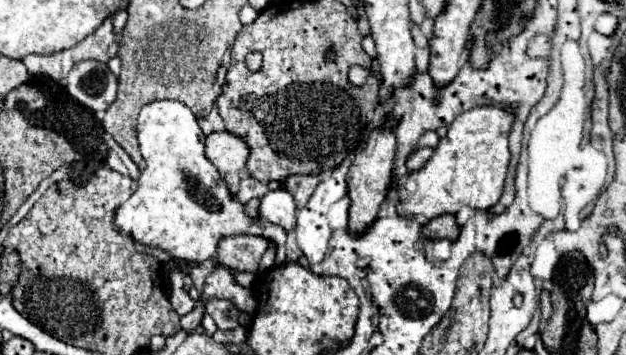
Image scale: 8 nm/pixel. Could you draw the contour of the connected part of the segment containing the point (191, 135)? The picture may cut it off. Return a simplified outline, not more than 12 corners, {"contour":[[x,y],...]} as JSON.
{"contour":[[186,104],[138,114],[146,170],[120,232],[172,258],[216,256],[222,236],[286,242],[248,218],[204,154]]}

